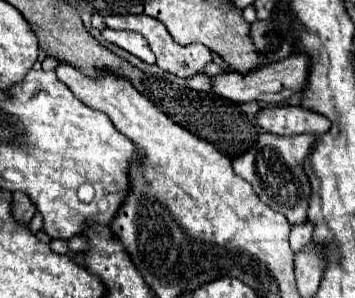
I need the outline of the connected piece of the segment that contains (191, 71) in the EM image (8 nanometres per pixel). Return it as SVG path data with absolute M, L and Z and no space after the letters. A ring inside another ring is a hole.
M125 16L123 30L135 30L145 36L149 48L157 56L157 66L179 76L189 78L203 74L203 68L213 60L211 50L203 44L181 46L171 40L167 28L149 16Z

